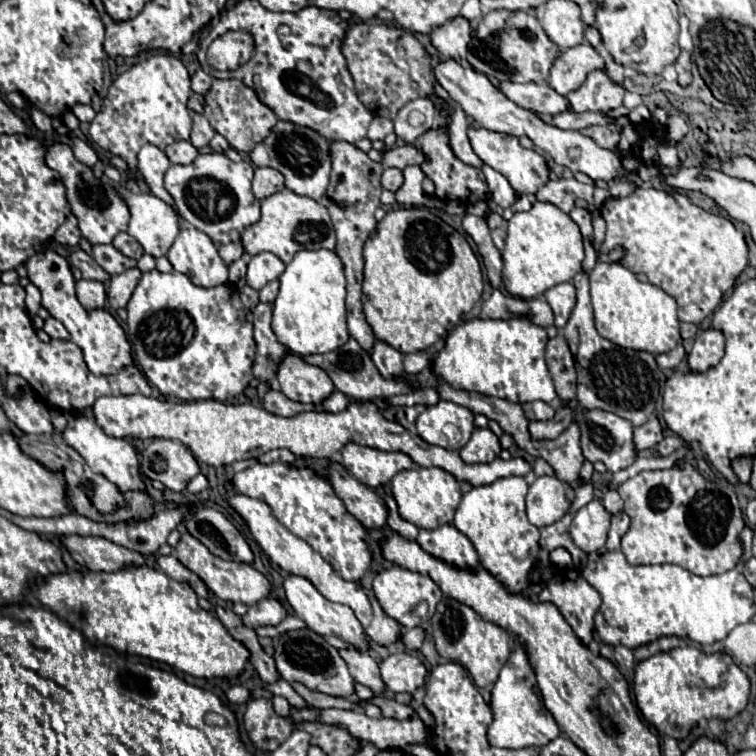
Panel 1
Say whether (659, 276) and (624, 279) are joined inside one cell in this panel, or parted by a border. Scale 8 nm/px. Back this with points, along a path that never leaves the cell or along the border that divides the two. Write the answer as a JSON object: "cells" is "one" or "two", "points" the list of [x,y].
{"cells":"two","points":[[645,279],[650,281],[650,284],[662,288],[666,294],[669,294],[676,300],[678,320],[681,323]]}

